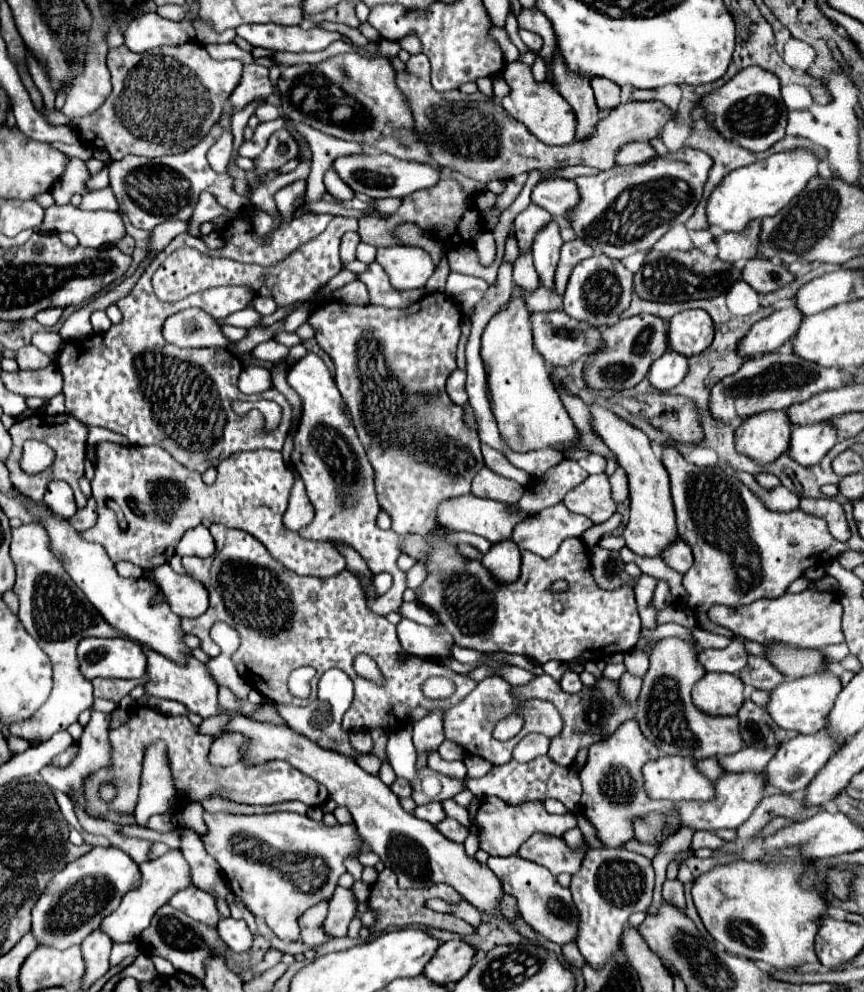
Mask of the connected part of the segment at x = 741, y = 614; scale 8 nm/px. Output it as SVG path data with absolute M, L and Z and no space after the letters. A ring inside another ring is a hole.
M805 589L795 595L785 593L777 599L759 599L741 607L713 605L707 611L707 617L713 623L723 625L733 633L743 635L745 639L757 641L761 645L783 641L791 647L823 649L827 645L841 644L845 641L841 631L841 613L843 613L843 607L839 605L837 593L821 593L821 591Z

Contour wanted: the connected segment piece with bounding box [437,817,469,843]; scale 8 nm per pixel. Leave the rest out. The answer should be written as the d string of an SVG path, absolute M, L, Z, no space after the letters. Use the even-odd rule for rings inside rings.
M443 819L439 825L437 825L437 829L447 837L447 839L451 839L451 841L457 841L457 843L463 843L465 841L465 837L469 835L469 829L465 829L463 825L459 825L455 819Z

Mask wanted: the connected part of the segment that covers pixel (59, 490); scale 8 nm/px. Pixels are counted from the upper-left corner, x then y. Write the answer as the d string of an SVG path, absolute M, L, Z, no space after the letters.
M51 481L47 485L45 497L43 501L61 517L69 519L71 515L75 515L75 499L73 499L73 491L65 481Z

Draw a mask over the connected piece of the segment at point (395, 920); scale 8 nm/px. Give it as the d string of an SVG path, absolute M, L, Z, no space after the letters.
M383 869L377 877L377 881L373 883L371 887L371 895L369 895L369 901L367 901L367 907L369 911L375 915L375 923L369 927L371 933L379 933L379 931L385 931L387 927L403 927L403 925L423 925L423 927L435 927L435 929L447 929L447 931L453 931L453 933L459 933L459 935L473 935L475 933L475 927L469 925L467 921L451 915L451 913L437 913L437 911L431 911L427 907L427 901L429 899L443 899L447 903L459 903L463 897L459 897L459 893L455 893L455 889L451 889L449 885L433 885L431 889L407 889L407 891L401 891L397 887L397 877L391 869Z

